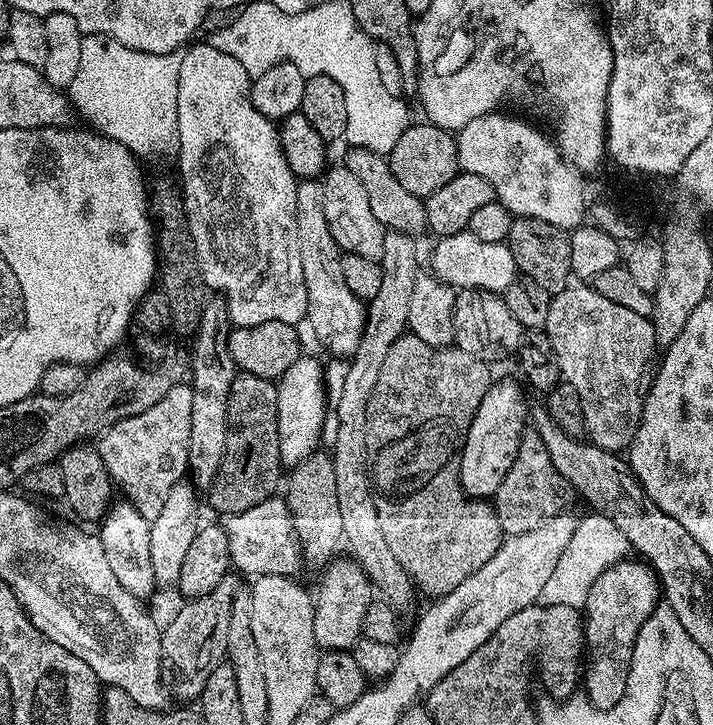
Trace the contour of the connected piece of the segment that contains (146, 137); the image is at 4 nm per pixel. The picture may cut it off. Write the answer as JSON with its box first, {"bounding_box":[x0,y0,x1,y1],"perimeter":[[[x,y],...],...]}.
{"bounding_box":[66,36,180,156],"perimeter":[[[84,36],[78,74],[66,92],[72,107],[89,120],[101,136],[122,142],[133,155],[172,156],[180,151],[178,134],[178,70],[180,56],[176,52],[148,54],[124,46],[109,36]]]}

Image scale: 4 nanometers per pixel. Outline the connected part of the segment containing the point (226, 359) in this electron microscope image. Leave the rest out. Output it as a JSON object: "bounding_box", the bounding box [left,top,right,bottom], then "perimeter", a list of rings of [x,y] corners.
{"bounding_box":[187,298,238,490],"perimeter":[[[220,298],[209,299],[200,319],[200,329],[190,344],[190,383],[194,402],[190,406],[187,475],[190,477],[192,487],[197,490],[211,489],[214,478],[222,466],[222,458],[226,454],[228,399],[230,386],[238,371],[234,358],[230,358],[229,331],[227,303]]]}

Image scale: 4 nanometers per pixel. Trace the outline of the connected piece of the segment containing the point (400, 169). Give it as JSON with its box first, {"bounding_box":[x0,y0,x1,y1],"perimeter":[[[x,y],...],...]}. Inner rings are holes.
{"bounding_box":[386,122,462,198],"perimeter":[[[427,122],[409,123],[408,128],[394,142],[394,148],[386,159],[398,183],[410,190],[410,194],[421,198],[434,194],[434,190],[442,190],[446,182],[453,180],[462,171],[455,135],[447,128],[439,128]]]}

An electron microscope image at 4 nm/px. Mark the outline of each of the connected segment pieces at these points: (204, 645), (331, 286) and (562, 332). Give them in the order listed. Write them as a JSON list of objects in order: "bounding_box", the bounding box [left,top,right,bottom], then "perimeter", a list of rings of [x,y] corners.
[{"bounding_box":[161,572,242,702],"perimeter":[[[234,572],[224,575],[210,593],[185,601],[185,605],[161,629],[161,668],[169,693],[175,699],[180,699],[180,702],[199,699],[211,671],[216,665],[223,663],[227,655],[230,611],[233,609],[233,598],[242,588],[239,579],[241,580],[241,577]]]},{"bounding_box":[296,178,366,358],"perimeter":[[[316,178],[301,179],[296,185],[296,221],[302,250],[302,278],[306,278],[308,314],[306,324],[312,327],[320,344],[333,357],[351,358],[358,350],[366,319],[365,301],[356,297],[342,278],[341,250],[330,234],[326,220],[325,188]]]},{"bounding_box":[543,286,658,453],"perimeter":[[[569,286],[555,293],[548,301],[548,313],[546,314],[546,322],[543,326],[543,331],[548,334],[550,346],[554,346],[554,354],[558,358],[558,366],[563,383],[574,386],[575,392],[578,393],[578,398],[582,398],[582,418],[584,419],[584,431],[587,439],[591,443],[597,444],[602,450],[607,452],[623,453],[628,445],[632,443],[634,434],[640,425],[640,415],[644,409],[642,403],[642,388],[640,392],[640,383],[644,380],[644,371],[648,368],[648,363],[652,360],[652,355],[657,355],[658,345],[656,343],[656,335],[654,334],[654,326],[649,317],[642,314],[634,314],[634,310],[626,310],[626,306],[618,306],[618,302],[610,302],[610,298],[602,298],[602,294],[598,294],[591,286],[580,286],[584,288],[575,288]]]}]

